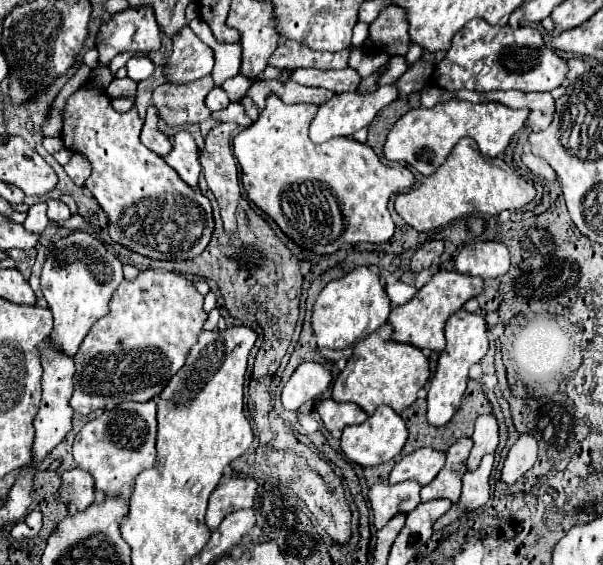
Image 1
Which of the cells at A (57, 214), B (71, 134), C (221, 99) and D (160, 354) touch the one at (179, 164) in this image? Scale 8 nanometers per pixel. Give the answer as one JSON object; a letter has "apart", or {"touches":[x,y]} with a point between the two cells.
{"A":"apart","B":{"touches":[179,176]},"C":"apart","D":"apart"}

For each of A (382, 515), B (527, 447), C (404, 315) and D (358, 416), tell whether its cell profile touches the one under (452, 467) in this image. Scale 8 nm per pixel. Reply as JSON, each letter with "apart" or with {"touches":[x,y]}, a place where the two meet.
{"A":{"touches":[419,495]},"B":"apart","C":"apart","D":"apart"}

